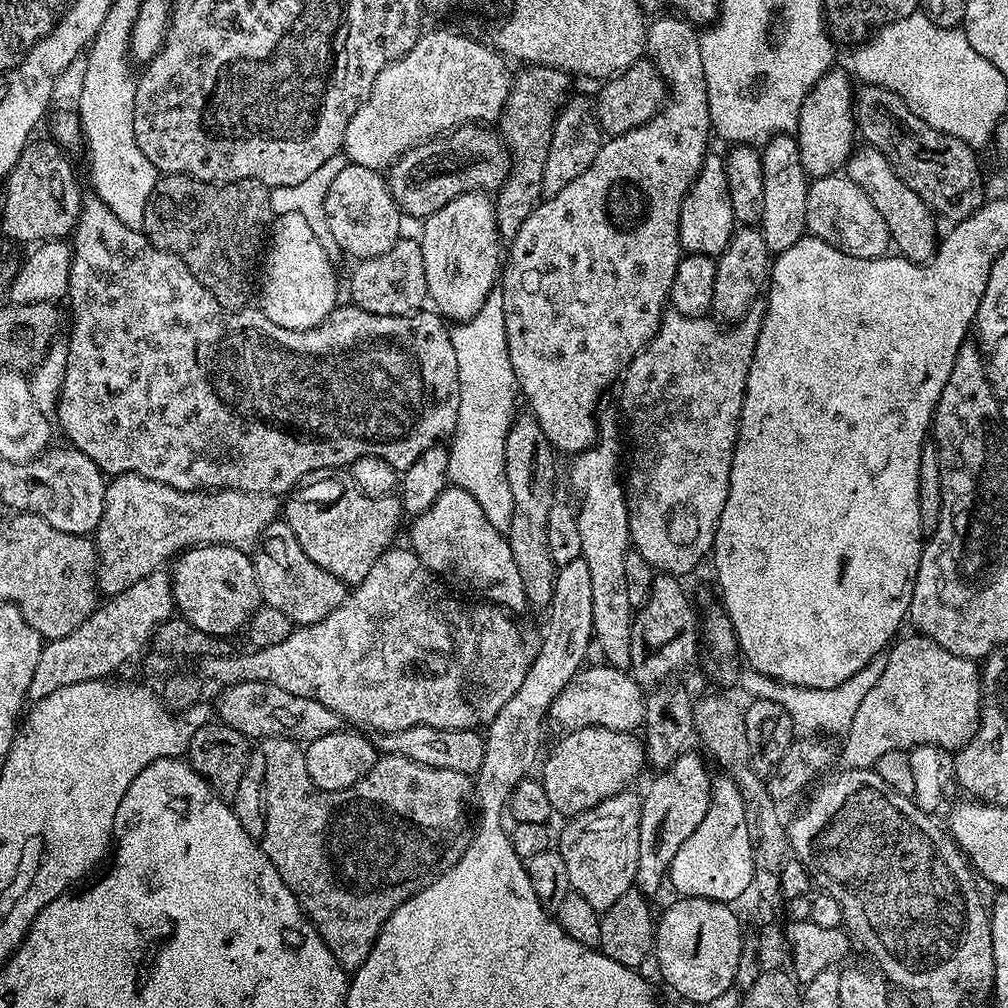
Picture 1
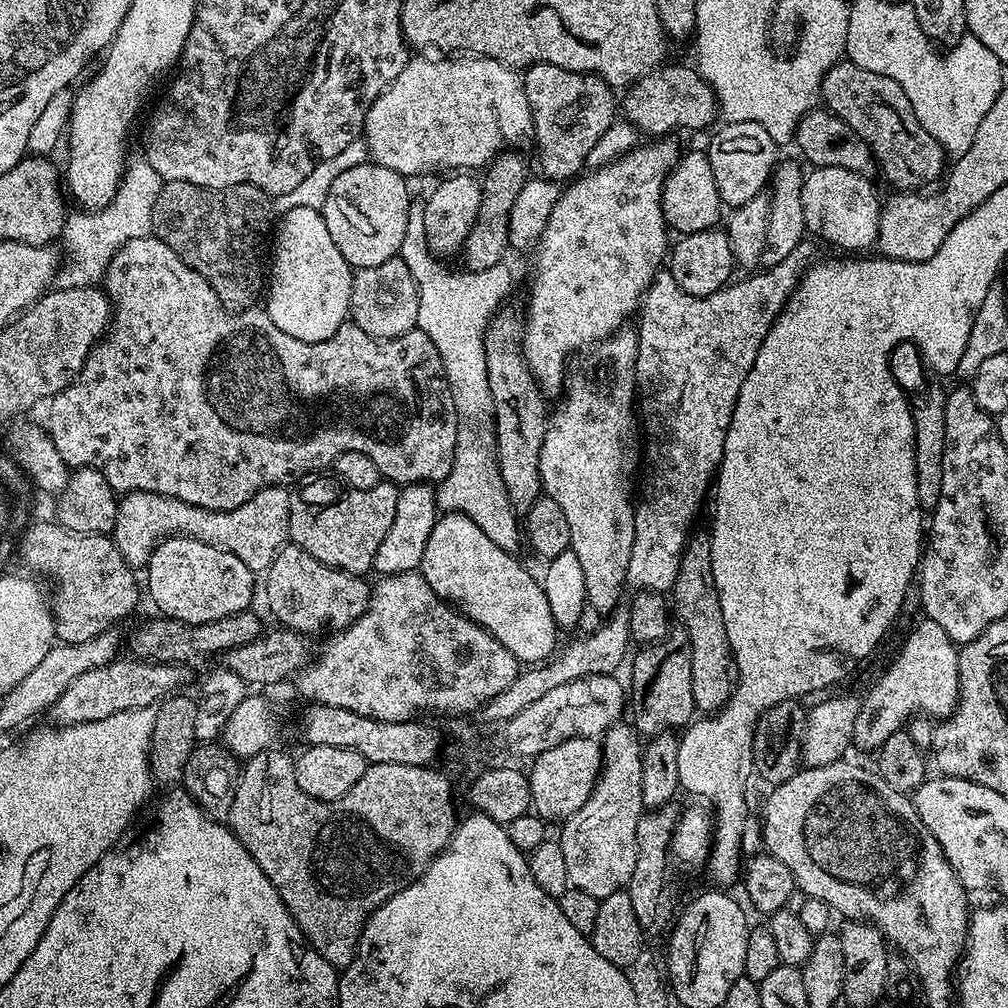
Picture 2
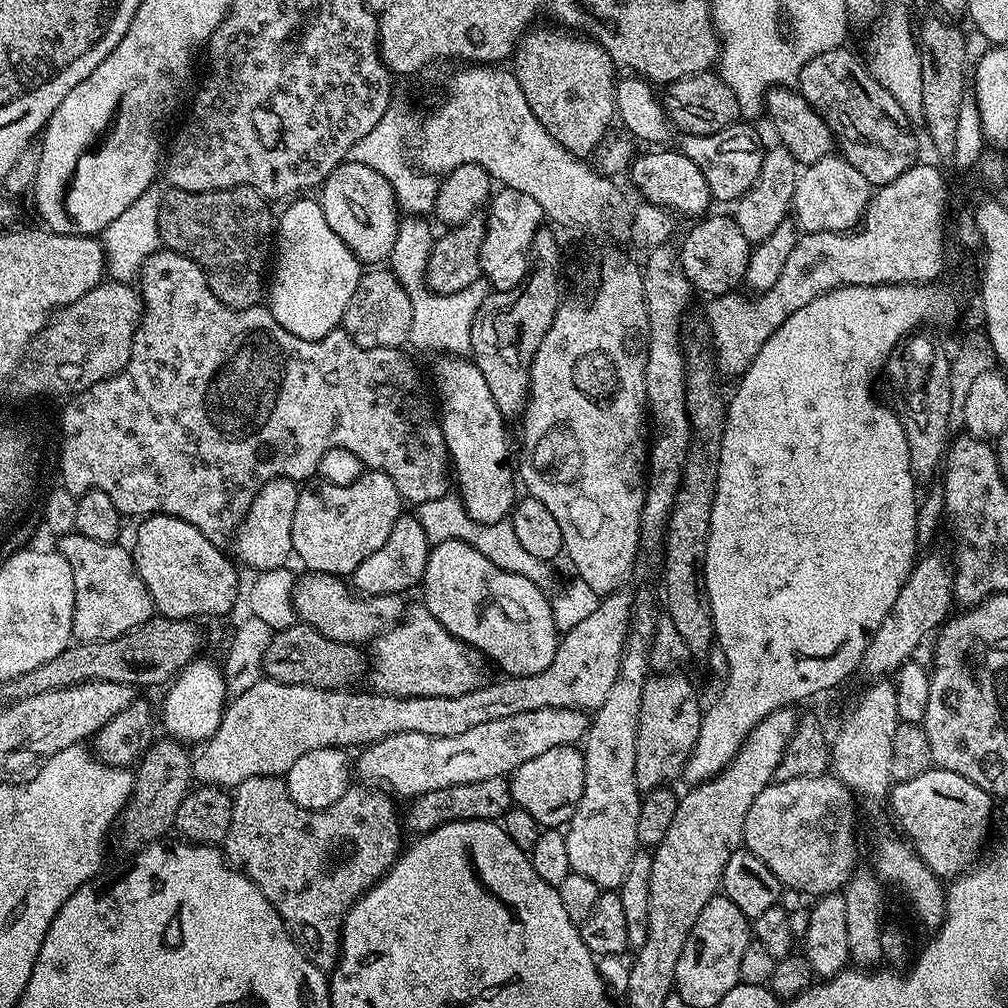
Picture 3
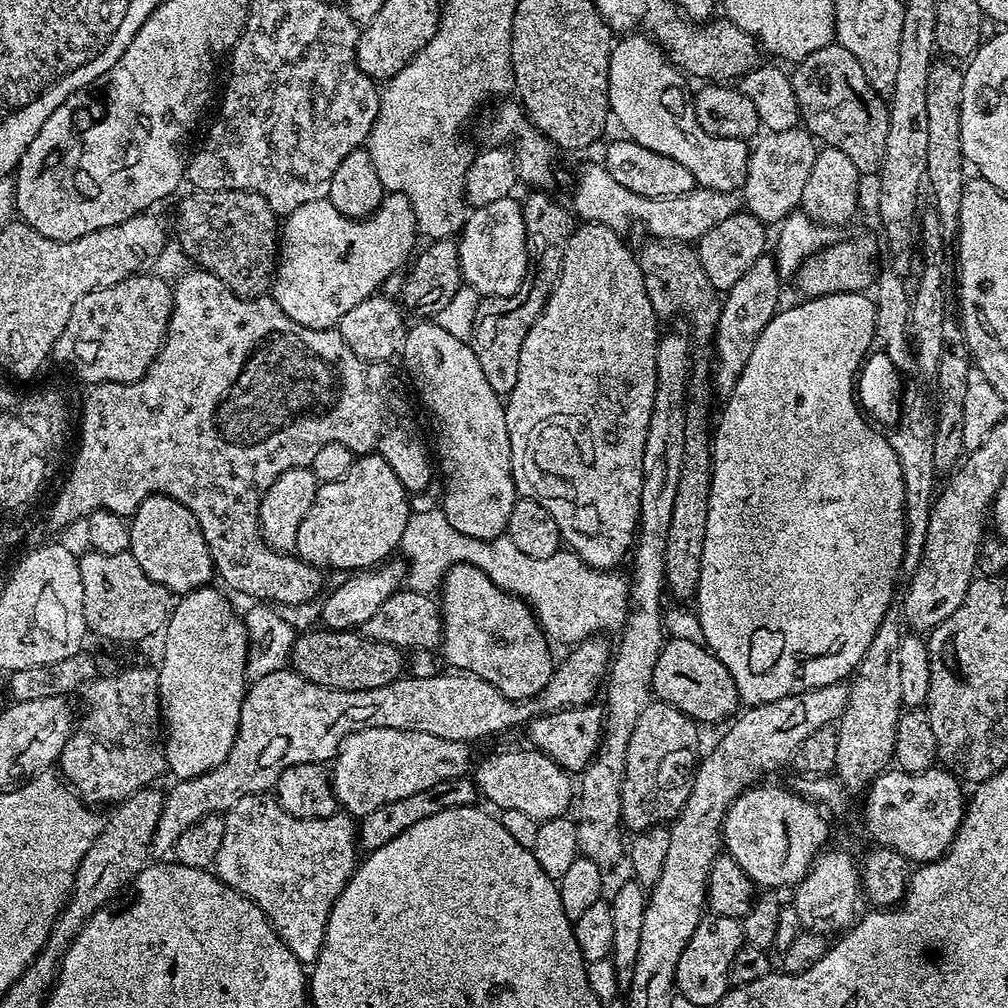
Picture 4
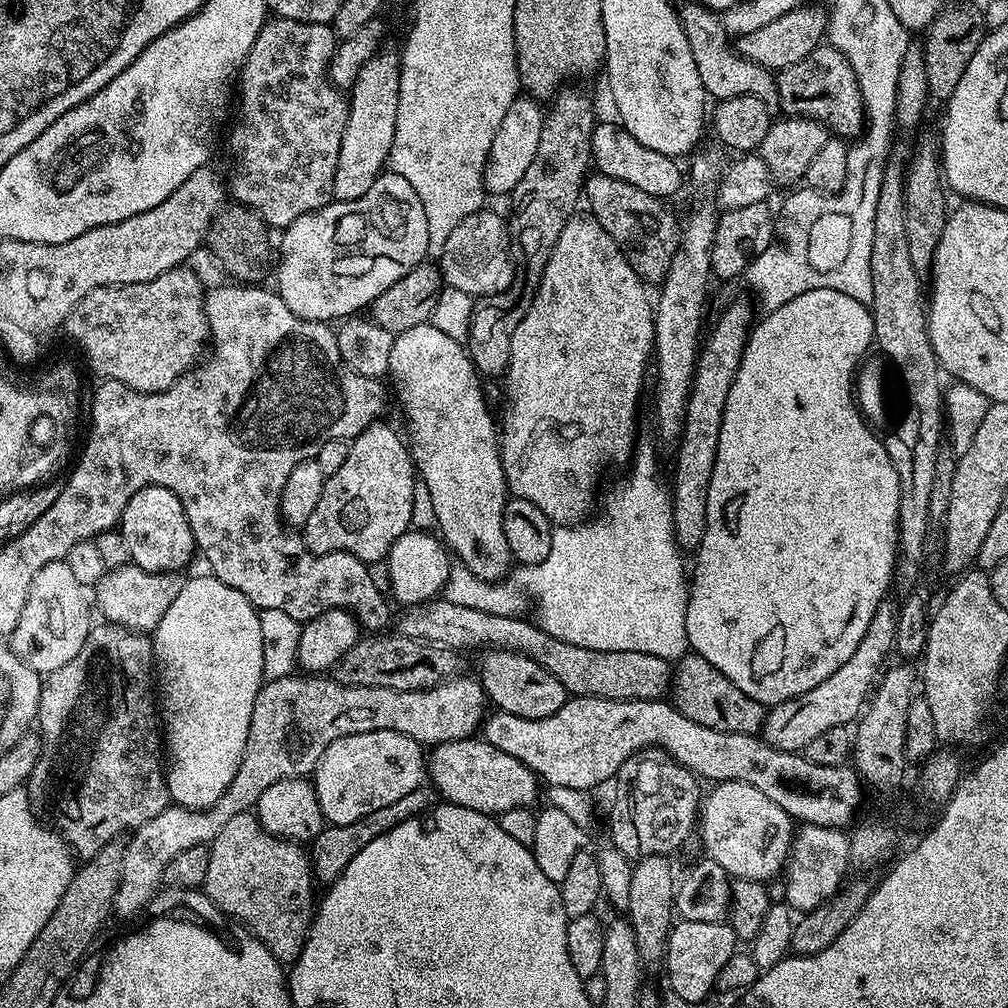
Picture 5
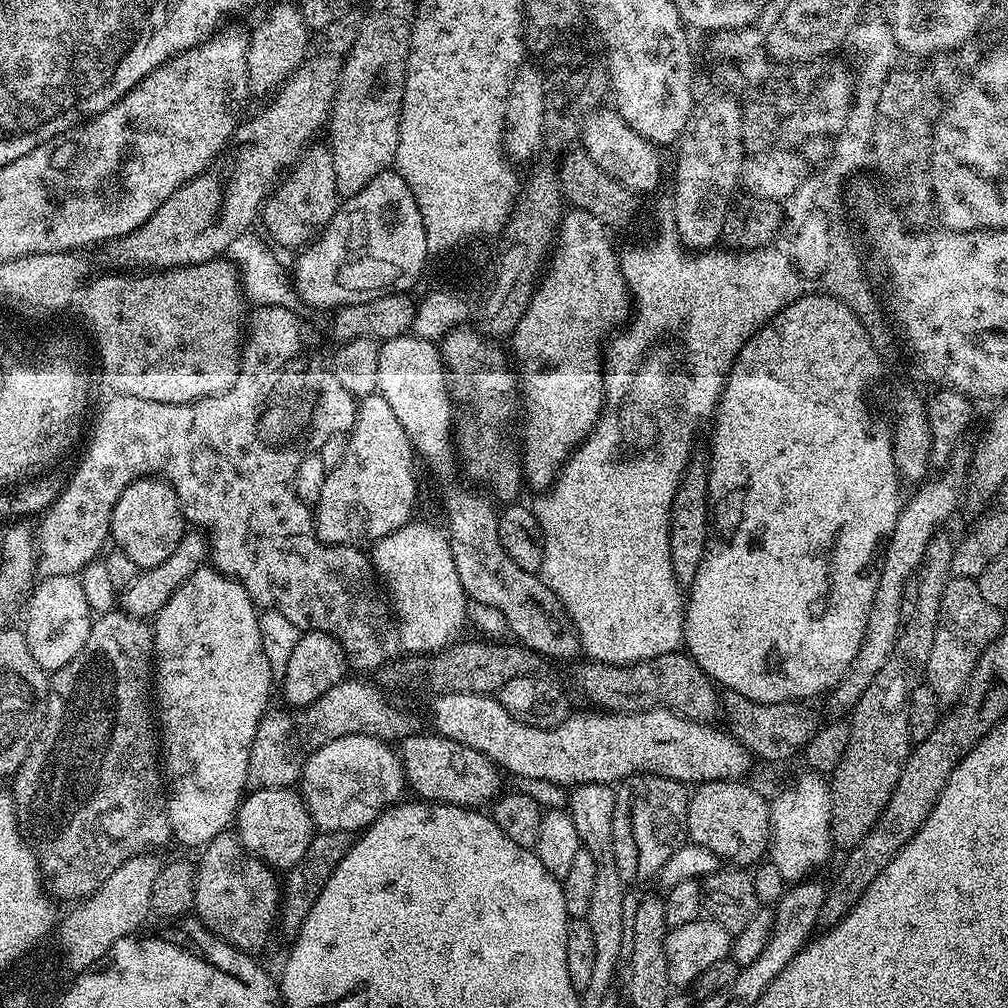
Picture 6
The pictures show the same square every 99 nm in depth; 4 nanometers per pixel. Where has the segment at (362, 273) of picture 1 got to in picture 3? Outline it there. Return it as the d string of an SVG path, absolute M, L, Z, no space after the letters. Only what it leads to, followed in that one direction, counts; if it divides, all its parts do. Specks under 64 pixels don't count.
M380 266L365 271L354 290L354 298L346 302L342 331L363 348L400 348L409 343L410 326L411 300L395 274Z

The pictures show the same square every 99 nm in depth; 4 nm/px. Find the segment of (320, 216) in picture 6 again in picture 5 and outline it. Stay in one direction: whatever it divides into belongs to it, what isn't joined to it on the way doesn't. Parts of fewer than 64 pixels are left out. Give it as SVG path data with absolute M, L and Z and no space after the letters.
M283 18L269 19L254 38L250 54L238 77L240 113L228 136L228 148L236 159L232 177L227 177L233 201L253 208L272 230L283 230L302 214L310 214L331 204L334 197L334 170L338 166L338 150L342 150L342 134L348 121L349 97L329 79L332 55L338 37L331 24L307 24Z

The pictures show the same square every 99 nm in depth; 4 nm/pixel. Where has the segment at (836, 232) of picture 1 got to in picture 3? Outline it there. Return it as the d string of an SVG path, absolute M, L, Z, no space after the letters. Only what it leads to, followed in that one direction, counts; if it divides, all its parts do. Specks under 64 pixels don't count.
M839 154L824 156L797 175L792 199L794 219L804 232L850 232L864 219L870 186Z

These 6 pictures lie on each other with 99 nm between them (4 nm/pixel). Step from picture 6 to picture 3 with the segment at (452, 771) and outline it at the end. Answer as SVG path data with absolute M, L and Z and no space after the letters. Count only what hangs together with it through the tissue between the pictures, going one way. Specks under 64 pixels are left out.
M571 744L554 746L546 750L546 754L538 754L538 758L522 762L522 766L511 773L512 802L515 807L526 810L526 814L531 814L541 829L563 829L576 813L585 782L583 751Z

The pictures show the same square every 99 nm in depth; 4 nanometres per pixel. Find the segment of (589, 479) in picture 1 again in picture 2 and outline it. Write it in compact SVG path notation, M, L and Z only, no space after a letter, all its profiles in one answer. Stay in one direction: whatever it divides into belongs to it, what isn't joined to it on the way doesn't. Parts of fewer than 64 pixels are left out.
M625 326L613 336L608 337L601 344L594 344L591 348L581 351L569 363L566 373L566 387L562 393L561 402L551 413L548 429L542 442L540 455L540 487L543 495L554 498L562 510L566 522L570 526L570 551L578 558L582 565L582 575L586 578L586 598L591 611L611 614L621 607L620 595L626 592L628 582L628 567L630 566L630 550L634 550L634 477L638 472L638 397L636 394L636 359L638 358L638 342L640 337L637 329Z

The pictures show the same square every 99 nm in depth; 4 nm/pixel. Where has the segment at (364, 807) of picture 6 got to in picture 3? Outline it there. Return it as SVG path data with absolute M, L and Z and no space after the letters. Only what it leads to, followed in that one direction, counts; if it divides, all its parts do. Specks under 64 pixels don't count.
M543 708L530 710L526 714L510 714L510 718L498 718L494 722L481 722L478 726L470 726L470 730L462 734L450 734L450 738L438 738L417 732L390 734L381 740L373 740L361 751L364 753L357 760L355 757L354 772L357 777L364 779L361 781L365 785L383 786L397 797L421 796L430 790L442 790L442 786L462 786L462 782L482 782L482 778L495 776L507 777L518 766L522 766L522 762L530 762L530 758L538 758L538 754L546 754L546 750L554 746L575 745L583 741L588 730L588 721L589 717L578 708Z

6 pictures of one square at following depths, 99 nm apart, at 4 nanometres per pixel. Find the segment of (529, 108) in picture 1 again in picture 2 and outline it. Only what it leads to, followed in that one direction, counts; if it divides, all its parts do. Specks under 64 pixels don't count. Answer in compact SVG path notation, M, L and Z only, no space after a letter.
M501 151L483 173L485 176L482 176L478 214L474 218L474 226L470 226L470 234L464 240L462 249L465 264L463 267L469 272L486 270L487 267L494 266L505 259L504 251L509 251L508 223L514 200L530 179L527 162L516 152L519 151Z

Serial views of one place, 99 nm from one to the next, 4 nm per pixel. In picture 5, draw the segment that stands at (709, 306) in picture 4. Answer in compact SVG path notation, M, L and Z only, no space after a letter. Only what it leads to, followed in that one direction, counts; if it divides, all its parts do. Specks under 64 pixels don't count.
M592 174L584 181L583 199L587 211L614 238L614 242L630 262L630 266L645 282L663 282L670 270L670 264L680 248L681 221L667 208L659 196L646 194L630 182L618 182L609 176Z

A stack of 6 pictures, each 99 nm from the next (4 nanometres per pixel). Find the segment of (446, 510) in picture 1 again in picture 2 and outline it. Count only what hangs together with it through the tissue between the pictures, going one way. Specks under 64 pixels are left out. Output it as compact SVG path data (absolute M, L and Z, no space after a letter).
M446 512L437 519L434 530L430 530L430 538L426 541L426 551L422 553L422 562L418 571L430 582L430 590L438 594L438 598L448 601L451 607L469 616L475 624L482 626L514 658L524 666L535 666L547 661L557 651L556 635L558 629L554 622L554 614L550 614L550 602L546 602L543 583L536 580L516 561L513 553L497 546L469 516L460 512Z

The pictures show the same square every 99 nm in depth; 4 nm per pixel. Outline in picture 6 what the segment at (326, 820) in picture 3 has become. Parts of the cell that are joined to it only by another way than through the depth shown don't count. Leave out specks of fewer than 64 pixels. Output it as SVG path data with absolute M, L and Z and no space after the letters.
M228 830L219 832L199 856L192 903L195 919L226 943L249 954L260 954L278 924L281 877L244 849L239 836Z

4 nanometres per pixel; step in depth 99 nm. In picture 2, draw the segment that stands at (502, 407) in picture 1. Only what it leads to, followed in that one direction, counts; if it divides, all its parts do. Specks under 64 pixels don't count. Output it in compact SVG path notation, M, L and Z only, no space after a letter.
M424 288L424 300L418 298L418 318L416 328L425 332L434 342L438 354L442 358L444 377L448 380L448 387L452 389L452 401L456 407L456 449L454 462L450 474L435 485L436 506L441 513L460 512L469 516L478 526L482 526L484 533L502 550L510 553L517 551L520 540L522 544L522 524L518 521L518 514L512 508L506 486L502 482L500 464L496 461L496 438L492 423L492 395L486 368L486 346L484 335L492 317L500 311L502 305L509 299L504 288Z

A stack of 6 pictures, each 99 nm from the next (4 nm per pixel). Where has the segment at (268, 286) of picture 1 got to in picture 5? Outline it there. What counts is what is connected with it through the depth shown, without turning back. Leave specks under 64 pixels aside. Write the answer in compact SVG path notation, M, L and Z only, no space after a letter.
M385 170L381 172L380 177L374 182L374 186L370 186L370 190L366 190L366 194L362 194L362 198L354 198L353 200L337 200L333 199L331 204L322 206L318 210L314 210L310 214L302 214L302 218L298 218L294 222L290 222L288 228L283 229L280 240L280 248L278 244L278 256L280 252L280 265L275 265L274 276L276 272L275 291L280 293L282 302L286 302L286 306L290 306L290 310L294 310L294 314L298 314L298 318L303 320L319 320L321 322L343 321L345 318L352 318L357 315L359 308L367 309L374 302L374 298L378 298L378 294L382 294L386 290L390 290L390 286L394 286L394 282L398 282L398 278L406 278L406 274L410 274L410 270L414 270L414 266L425 263L430 247L428 231L426 230L426 210L422 206L422 198L418 198L418 194L414 190L414 186L410 186L410 182L406 182L406 178L402 178L402 174Z

